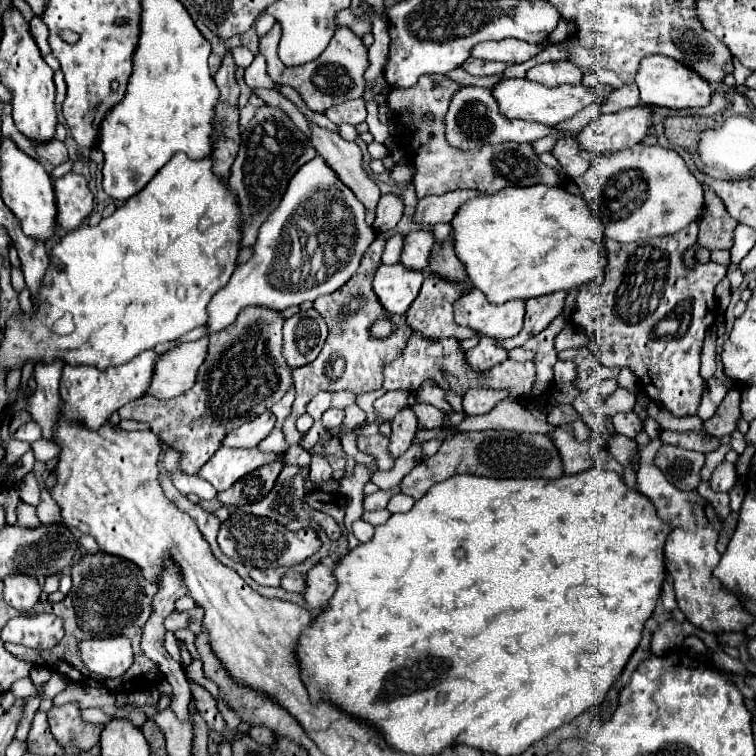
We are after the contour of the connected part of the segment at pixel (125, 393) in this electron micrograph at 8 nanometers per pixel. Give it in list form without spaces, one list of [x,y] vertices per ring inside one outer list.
[[[155,349],[143,351],[135,359],[127,361],[123,365],[107,367],[105,371],[95,369],[93,365],[63,363],[61,391],[59,391],[61,399],[63,399],[63,413],[85,423],[89,429],[99,429],[111,417],[113,411],[117,411],[125,403],[139,399],[147,393],[147,389],[153,381],[153,373],[155,373],[155,365],[157,365],[159,357],[161,355]]]

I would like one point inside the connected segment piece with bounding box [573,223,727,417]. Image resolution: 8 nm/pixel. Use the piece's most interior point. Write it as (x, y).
(654, 313)

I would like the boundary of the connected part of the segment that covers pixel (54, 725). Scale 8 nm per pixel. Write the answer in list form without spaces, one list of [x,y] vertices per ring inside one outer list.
[[[67,703],[63,707],[53,707],[49,713],[49,727],[53,737],[67,749],[69,745],[77,745],[81,751],[89,751],[101,733],[101,725],[85,723],[79,715],[77,703]]]

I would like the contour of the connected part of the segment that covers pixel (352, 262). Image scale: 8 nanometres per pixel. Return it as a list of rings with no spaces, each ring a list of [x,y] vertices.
[[[313,157],[307,165],[291,177],[287,191],[271,217],[261,225],[259,237],[255,243],[255,253],[249,263],[241,263],[231,275],[229,283],[219,289],[209,303],[209,333],[225,329],[235,321],[243,307],[255,305],[271,311],[283,311],[305,301],[315,301],[321,295],[329,295],[343,287],[351,275],[357,271],[361,257],[367,247],[375,241],[375,231],[365,223],[365,207],[357,201],[355,193],[335,175],[335,171],[323,161],[323,157]]]

